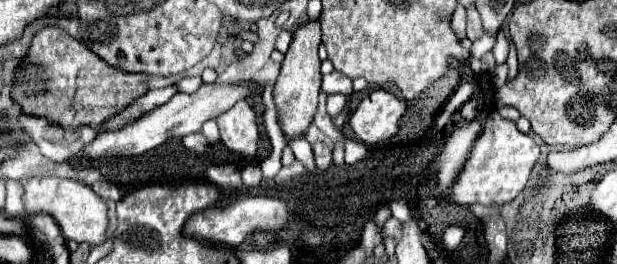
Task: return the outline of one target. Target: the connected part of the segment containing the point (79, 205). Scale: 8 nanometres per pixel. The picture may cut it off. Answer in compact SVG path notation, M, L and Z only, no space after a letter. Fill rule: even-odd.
M27 178L23 180L23 206L25 214L49 214L59 224L63 236L75 242L101 244L107 230L107 206L105 202L87 186L69 178Z

